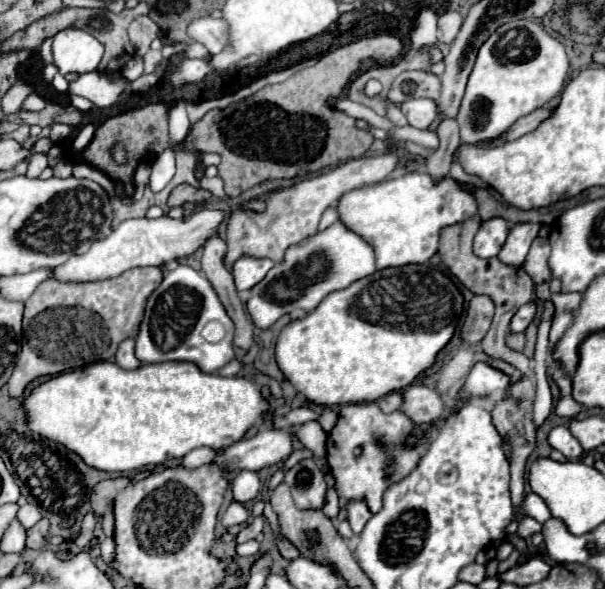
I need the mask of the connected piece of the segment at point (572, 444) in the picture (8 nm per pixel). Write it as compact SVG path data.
M555 427L551 433L549 433L549 445L557 451L561 451L569 461L577 461L581 459L583 455L583 449L579 445L579 441L571 435L569 427Z

